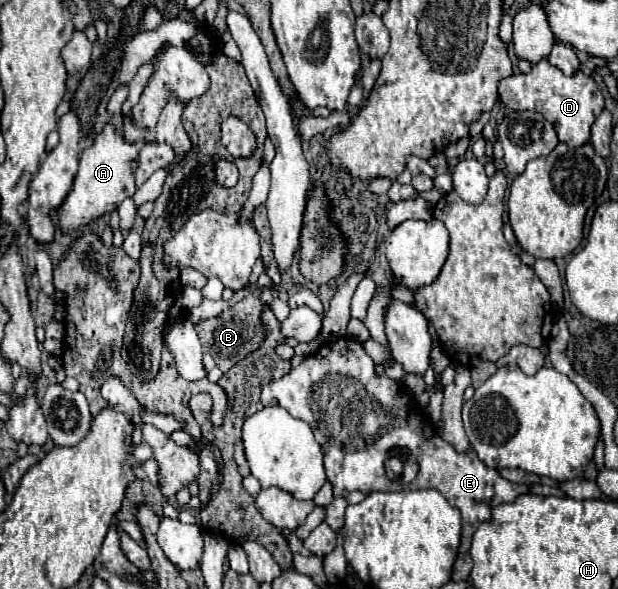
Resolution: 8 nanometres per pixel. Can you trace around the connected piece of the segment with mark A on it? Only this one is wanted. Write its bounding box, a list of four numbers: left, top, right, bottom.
[58,124,142,232]

